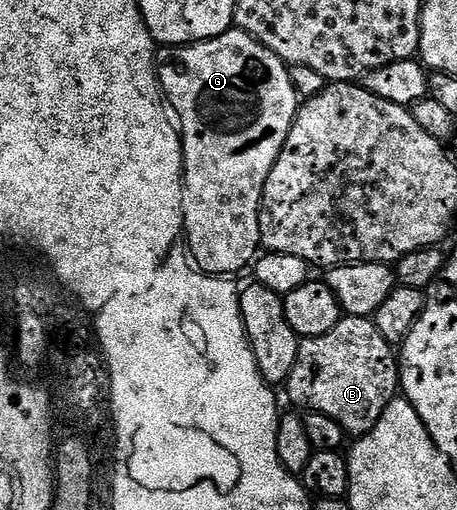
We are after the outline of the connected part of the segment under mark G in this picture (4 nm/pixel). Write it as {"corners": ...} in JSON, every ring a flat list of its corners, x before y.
{"corners":[[237,28,225,30,220,36,209,38,203,42,192,42,188,46,177,47,171,54,174,55,163,66,161,63,157,67,158,85,182,135,182,168,184,171,182,223,186,241,188,240,190,244,195,264,206,273,206,276,238,276,234,274,240,273,246,265,247,269,259,257,262,237,260,236,258,214,262,210,264,184,288,140,288,132,292,128,294,118,298,115,300,95,294,88,294,82,290,79,290,70,286,63,281,62,267,46,262,45,251,34,245,34]]}

